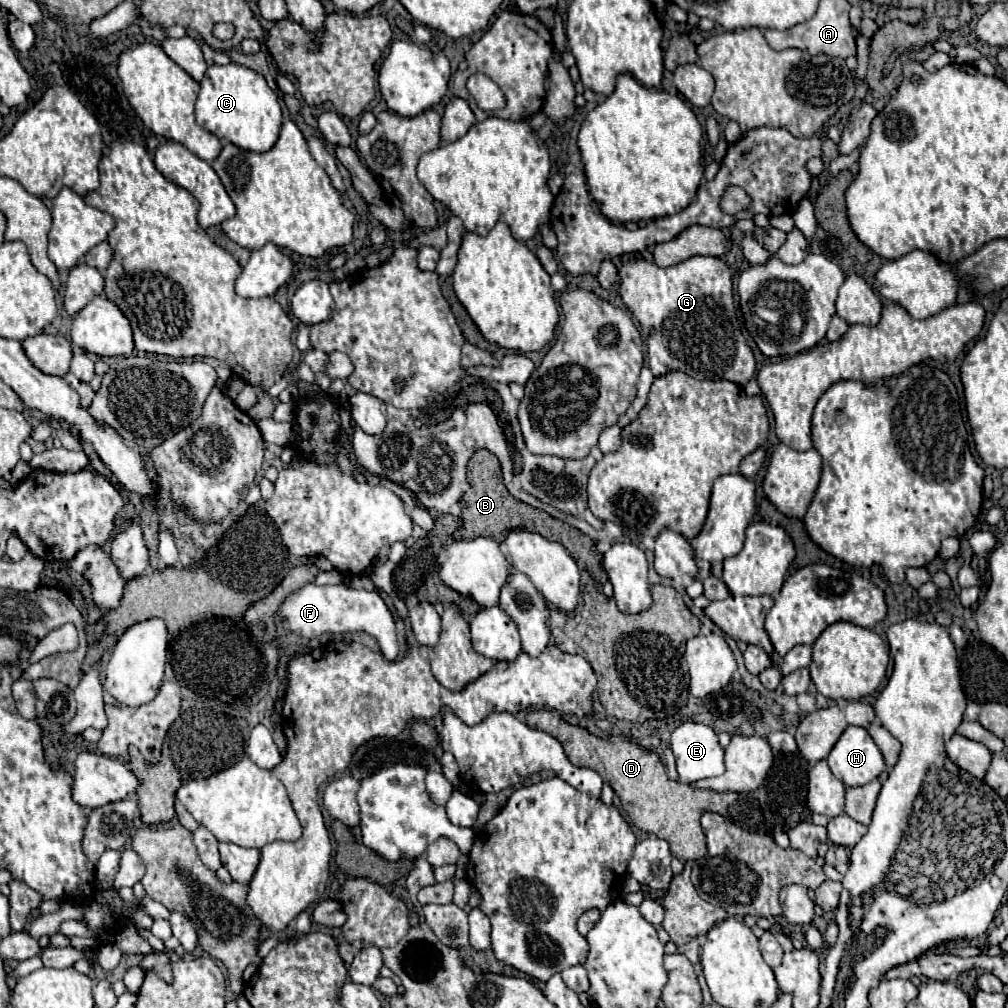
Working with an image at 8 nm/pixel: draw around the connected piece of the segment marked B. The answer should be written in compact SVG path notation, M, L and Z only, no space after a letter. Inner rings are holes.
M478 449L472 459L468 461L468 467L466 467L466 475L468 475L468 483L470 483L470 489L462 495L462 519L464 519L464 525L452 535L454 539L474 539L474 537L492 537L492 539L502 539L502 535L510 533L510 529L522 529L522 531L536 531L540 533L542 537L550 539L550 541L556 541L556 543L562 543L566 547L566 551L574 557L574 561L590 571L590 575L600 581L600 583L606 583L608 577L602 569L602 555L596 551L596 545L588 539L588 535L584 535L582 531L576 531L572 525L564 523L564 521L556 521L552 519L548 513L540 511L540 509L534 509L526 503L520 503L516 501L504 487L504 481L502 481L502 471L500 471L500 461L496 455L492 455L490 451L486 449Z

